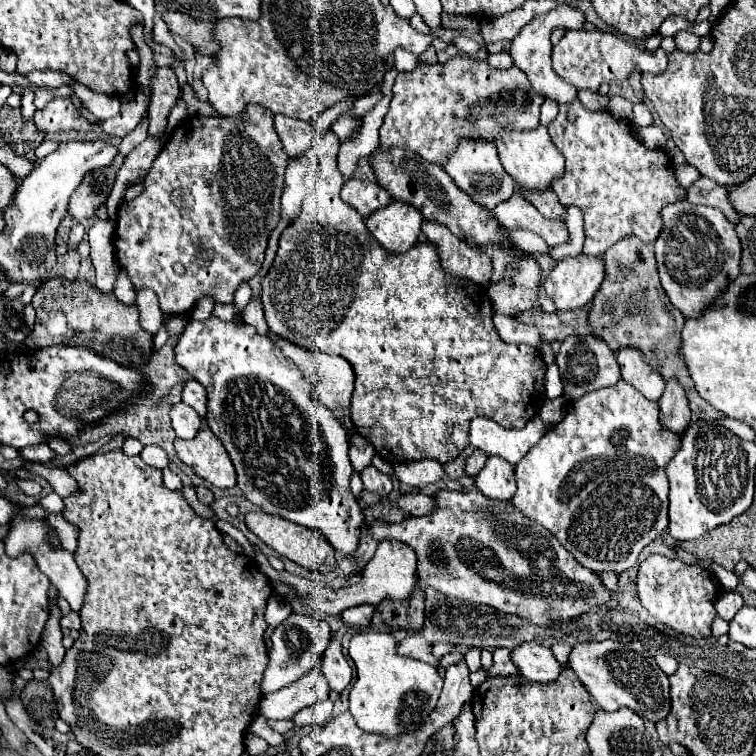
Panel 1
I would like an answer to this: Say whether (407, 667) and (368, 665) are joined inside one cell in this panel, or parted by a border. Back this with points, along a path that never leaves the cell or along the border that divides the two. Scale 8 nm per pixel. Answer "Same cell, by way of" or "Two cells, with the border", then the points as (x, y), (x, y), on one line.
Same cell, by way of (388, 667)

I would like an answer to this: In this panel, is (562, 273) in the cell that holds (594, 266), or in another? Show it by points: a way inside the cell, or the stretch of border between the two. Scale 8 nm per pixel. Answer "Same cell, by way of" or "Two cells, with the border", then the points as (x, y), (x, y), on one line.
Same cell, by way of (574, 278)

